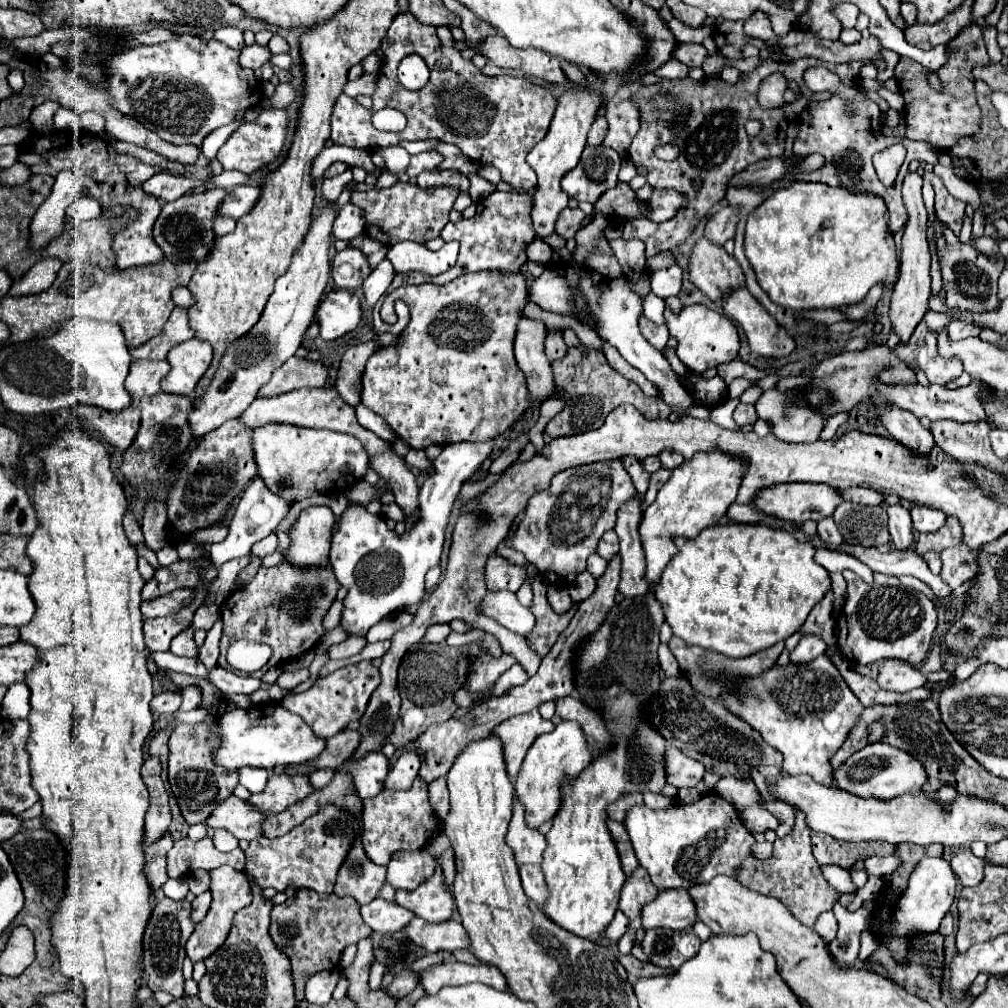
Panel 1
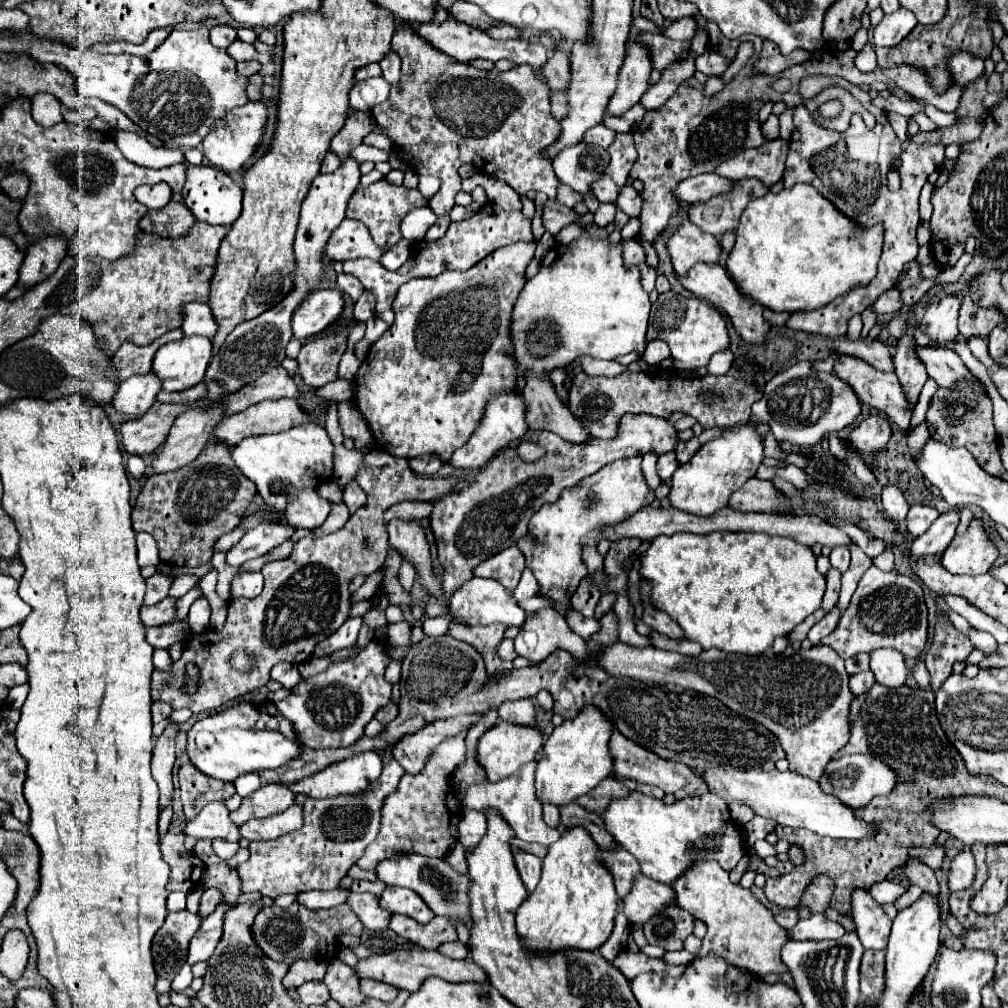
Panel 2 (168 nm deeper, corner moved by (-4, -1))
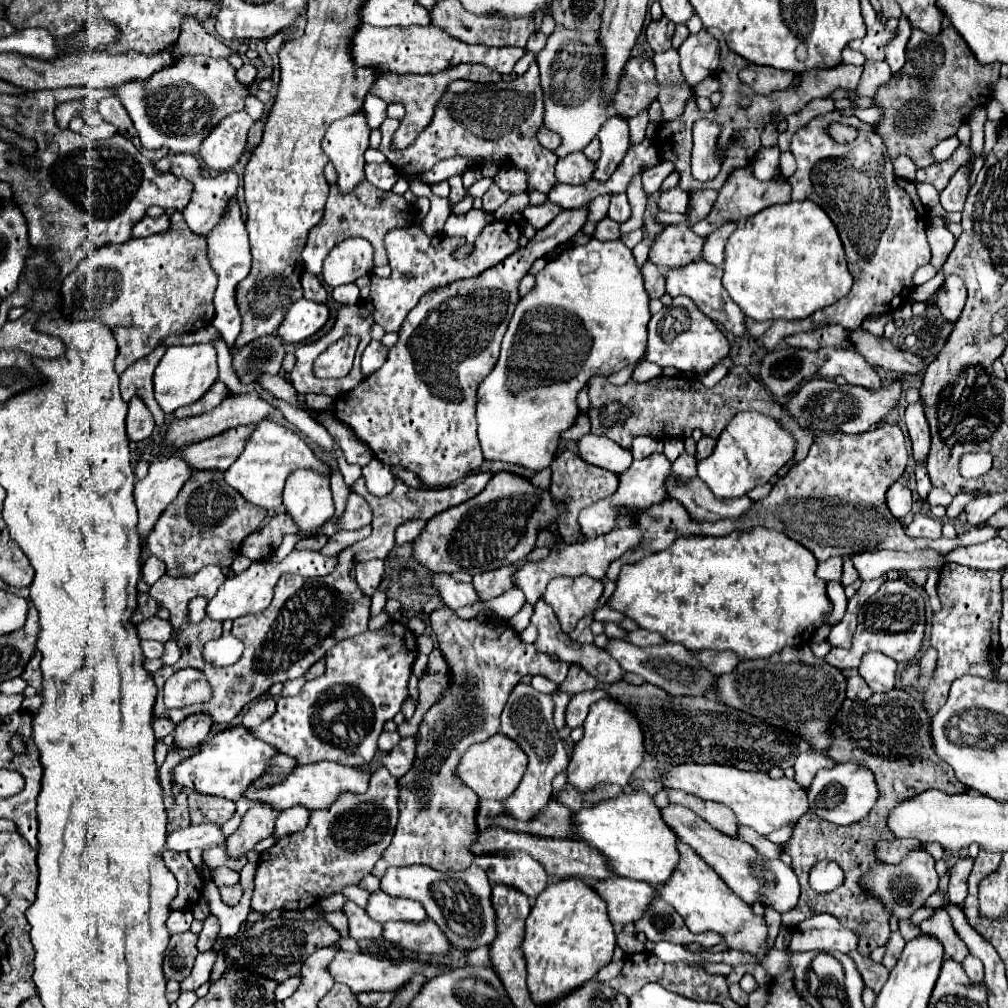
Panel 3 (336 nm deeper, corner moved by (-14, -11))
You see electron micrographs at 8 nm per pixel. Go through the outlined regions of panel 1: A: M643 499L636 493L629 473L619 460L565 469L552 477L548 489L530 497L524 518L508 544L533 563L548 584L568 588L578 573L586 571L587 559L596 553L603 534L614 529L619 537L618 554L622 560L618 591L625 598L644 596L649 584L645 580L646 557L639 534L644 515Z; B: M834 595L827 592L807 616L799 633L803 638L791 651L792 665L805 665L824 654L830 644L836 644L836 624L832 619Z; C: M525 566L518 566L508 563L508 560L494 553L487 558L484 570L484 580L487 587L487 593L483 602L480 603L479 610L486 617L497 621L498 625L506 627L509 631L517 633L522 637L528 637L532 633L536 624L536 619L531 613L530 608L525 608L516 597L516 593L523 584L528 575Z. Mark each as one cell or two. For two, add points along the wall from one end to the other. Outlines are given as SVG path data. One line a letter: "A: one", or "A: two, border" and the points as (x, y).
A: two, border (636, 494), (631, 496), (616, 511), (614, 528)
B: two, border (803, 637), (812, 633), (818, 635), (828, 645)
C: two, border (487, 590), (498, 591), (503, 589), (515, 594)

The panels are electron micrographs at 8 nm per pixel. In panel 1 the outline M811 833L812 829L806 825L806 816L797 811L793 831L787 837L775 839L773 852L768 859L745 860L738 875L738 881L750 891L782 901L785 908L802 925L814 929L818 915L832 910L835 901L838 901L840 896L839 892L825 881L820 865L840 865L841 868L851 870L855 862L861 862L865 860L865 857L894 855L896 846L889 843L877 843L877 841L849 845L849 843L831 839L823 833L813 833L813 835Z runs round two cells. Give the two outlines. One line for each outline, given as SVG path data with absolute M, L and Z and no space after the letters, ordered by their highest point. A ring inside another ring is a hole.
M797 811L793 831L787 837L775 839L773 852L768 859L745 860L740 875L738 875L738 881L750 891L756 891L756 893L782 901L785 908L802 925L814 929L818 915L832 910L840 894L825 881L820 871L820 864L813 856L811 833L812 829L806 825L806 816Z
M813 833L811 842L813 856L818 864L840 865L847 870L851 870L855 862L865 860L865 857L894 855L896 847L889 843L877 843L877 841L849 845L849 843L831 839L823 833Z

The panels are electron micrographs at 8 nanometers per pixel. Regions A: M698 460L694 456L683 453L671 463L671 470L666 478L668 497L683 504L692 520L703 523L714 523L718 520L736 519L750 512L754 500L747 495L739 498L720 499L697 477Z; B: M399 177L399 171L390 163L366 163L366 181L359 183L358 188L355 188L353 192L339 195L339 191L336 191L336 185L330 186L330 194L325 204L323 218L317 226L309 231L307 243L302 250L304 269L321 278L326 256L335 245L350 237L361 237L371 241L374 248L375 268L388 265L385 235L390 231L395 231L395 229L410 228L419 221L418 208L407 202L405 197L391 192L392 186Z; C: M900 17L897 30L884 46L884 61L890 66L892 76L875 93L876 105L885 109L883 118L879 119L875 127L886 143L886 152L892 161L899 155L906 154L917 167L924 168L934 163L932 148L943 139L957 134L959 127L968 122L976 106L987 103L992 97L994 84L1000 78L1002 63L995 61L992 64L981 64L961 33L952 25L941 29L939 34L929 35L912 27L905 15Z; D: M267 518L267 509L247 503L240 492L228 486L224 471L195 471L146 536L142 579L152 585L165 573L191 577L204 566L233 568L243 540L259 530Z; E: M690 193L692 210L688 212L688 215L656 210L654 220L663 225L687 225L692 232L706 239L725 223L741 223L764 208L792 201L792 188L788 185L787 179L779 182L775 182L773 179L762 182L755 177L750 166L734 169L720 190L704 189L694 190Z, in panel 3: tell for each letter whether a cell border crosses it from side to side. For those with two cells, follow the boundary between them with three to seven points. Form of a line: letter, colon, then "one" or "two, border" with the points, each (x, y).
A: two, border (670, 473), (683, 482), (696, 478)
B: two, border (366, 181), (368, 180), (382, 189), (390, 190)
C: two, border (913, 27), (906, 43), (904, 64), (896, 72), (892, 73)
D: two, border (145, 554), (156, 555), (165, 564), (166, 572)
E: two, border (718, 190), (712, 207), (705, 215), (695, 221), (691, 221), (688, 215)

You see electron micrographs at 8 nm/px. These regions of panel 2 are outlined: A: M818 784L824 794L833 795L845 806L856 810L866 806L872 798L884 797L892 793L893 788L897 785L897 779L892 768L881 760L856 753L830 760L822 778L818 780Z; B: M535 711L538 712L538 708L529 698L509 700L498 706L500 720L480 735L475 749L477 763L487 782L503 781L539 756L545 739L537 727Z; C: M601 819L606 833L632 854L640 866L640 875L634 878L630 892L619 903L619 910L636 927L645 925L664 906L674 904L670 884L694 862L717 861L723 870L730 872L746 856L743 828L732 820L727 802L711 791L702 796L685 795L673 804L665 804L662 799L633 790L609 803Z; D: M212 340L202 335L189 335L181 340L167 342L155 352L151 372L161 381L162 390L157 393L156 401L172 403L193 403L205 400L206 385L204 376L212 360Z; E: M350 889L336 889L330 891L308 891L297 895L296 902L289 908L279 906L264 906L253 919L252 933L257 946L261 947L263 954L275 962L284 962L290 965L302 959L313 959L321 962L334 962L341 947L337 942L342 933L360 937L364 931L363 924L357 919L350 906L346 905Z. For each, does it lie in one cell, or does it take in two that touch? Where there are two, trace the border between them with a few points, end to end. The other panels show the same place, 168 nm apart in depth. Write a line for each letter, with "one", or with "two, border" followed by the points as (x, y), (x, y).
A: one
B: two, border (500, 719), (510, 723), (536, 727)
C: two, border (640, 874), (642, 873), (649, 878), (669, 884)
D: two, border (203, 381), (201, 380), (180, 391), (170, 392), (162, 390)
E: two, border (296, 902), (309, 909), (330, 908), (343, 902), (345, 903)

